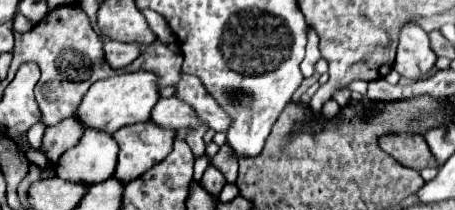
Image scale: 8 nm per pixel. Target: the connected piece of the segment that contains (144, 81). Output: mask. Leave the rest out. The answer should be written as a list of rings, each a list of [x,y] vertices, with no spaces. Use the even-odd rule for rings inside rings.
[[[139,71],[139,73],[117,75],[117,77],[111,77],[111,79],[95,81],[95,85],[89,87],[83,101],[79,103],[73,119],[83,123],[85,129],[115,133],[121,127],[127,127],[127,125],[133,125],[133,123],[145,123],[157,101],[159,101],[157,77],[153,73]]]

